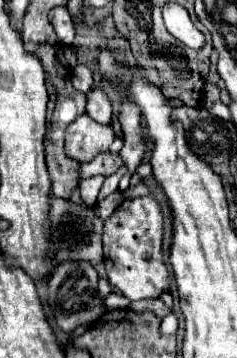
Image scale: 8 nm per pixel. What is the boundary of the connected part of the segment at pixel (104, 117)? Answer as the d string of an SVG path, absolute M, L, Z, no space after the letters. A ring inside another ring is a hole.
M92 88L88 94L86 94L86 114L100 122L100 124L110 124L112 120L112 106L110 106L110 100L108 96L104 94L102 88Z

